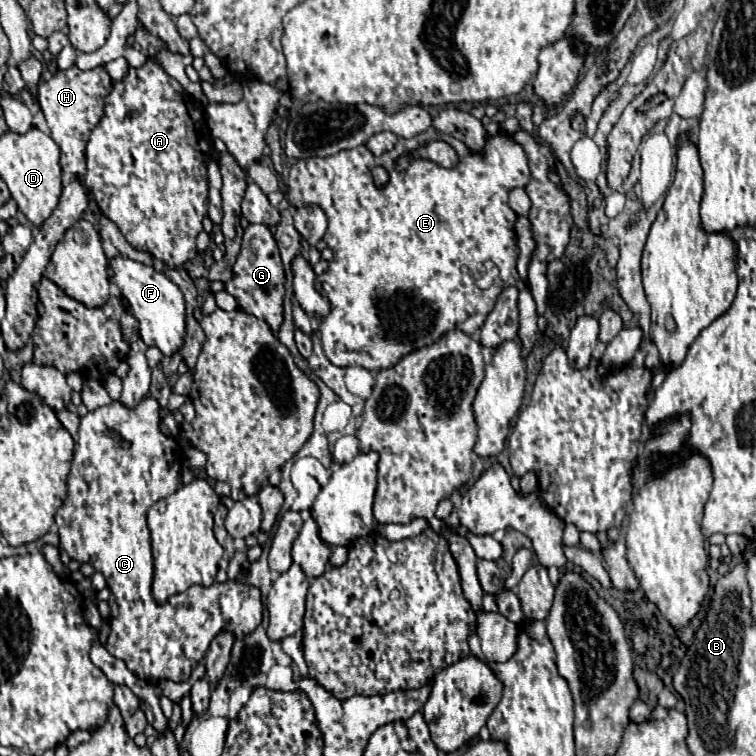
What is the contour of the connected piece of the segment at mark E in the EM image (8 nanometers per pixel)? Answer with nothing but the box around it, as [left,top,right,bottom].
[286,126,530,372]

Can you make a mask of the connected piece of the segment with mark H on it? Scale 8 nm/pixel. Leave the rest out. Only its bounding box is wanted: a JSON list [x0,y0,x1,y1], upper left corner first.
[38,66,112,178]

